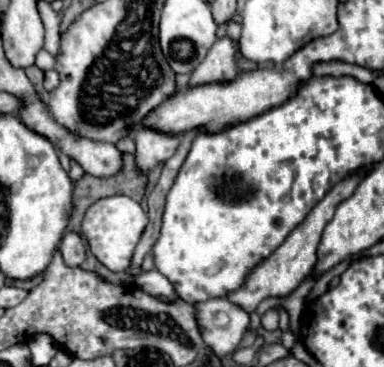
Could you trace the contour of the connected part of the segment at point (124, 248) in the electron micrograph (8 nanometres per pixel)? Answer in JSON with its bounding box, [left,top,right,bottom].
[82,195,148,271]

